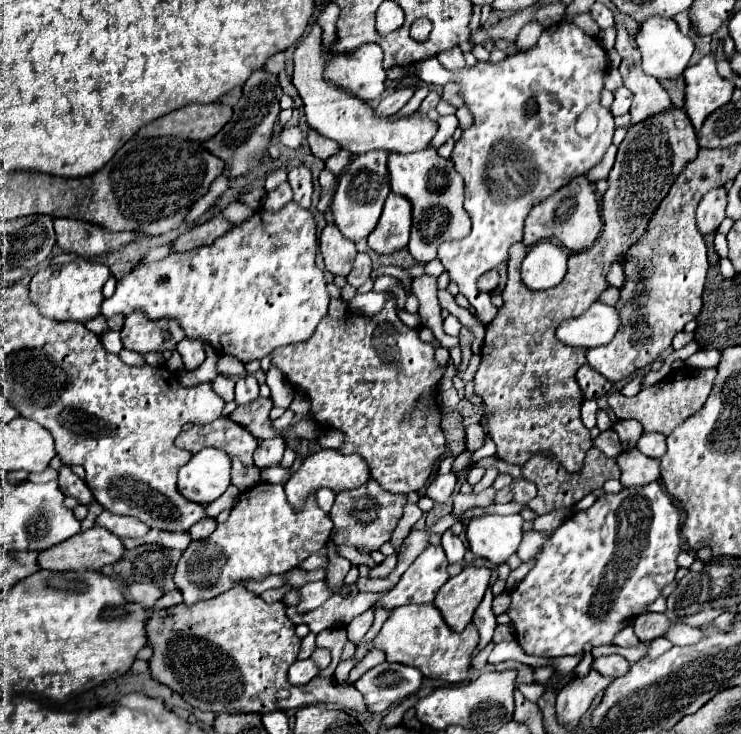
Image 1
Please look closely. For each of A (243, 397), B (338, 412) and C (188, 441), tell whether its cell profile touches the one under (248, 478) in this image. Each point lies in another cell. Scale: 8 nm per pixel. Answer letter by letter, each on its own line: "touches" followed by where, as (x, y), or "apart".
A: apart
B: apart
C: touches (242, 462)

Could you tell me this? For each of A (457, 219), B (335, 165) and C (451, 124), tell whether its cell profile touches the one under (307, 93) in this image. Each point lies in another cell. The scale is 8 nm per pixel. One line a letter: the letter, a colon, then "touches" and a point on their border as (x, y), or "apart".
A: touches (411, 151)
B: touches (348, 151)
C: touches (436, 131)

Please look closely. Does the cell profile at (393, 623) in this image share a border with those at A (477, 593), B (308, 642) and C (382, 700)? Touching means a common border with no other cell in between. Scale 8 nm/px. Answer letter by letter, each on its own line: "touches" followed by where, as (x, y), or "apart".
A: touches (446, 622)
B: apart
C: touches (407, 665)

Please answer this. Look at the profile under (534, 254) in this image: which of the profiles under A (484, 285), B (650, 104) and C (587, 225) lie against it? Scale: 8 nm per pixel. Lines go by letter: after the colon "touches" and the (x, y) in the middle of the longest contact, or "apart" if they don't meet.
A: apart
B: touches (549, 287)
C: touches (553, 240)

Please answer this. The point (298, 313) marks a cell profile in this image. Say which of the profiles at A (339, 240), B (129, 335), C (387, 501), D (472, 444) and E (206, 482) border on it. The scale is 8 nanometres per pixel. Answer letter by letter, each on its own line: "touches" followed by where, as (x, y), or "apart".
A: touches (317, 244)
B: touches (159, 319)
C: apart
D: apart
E: apart

